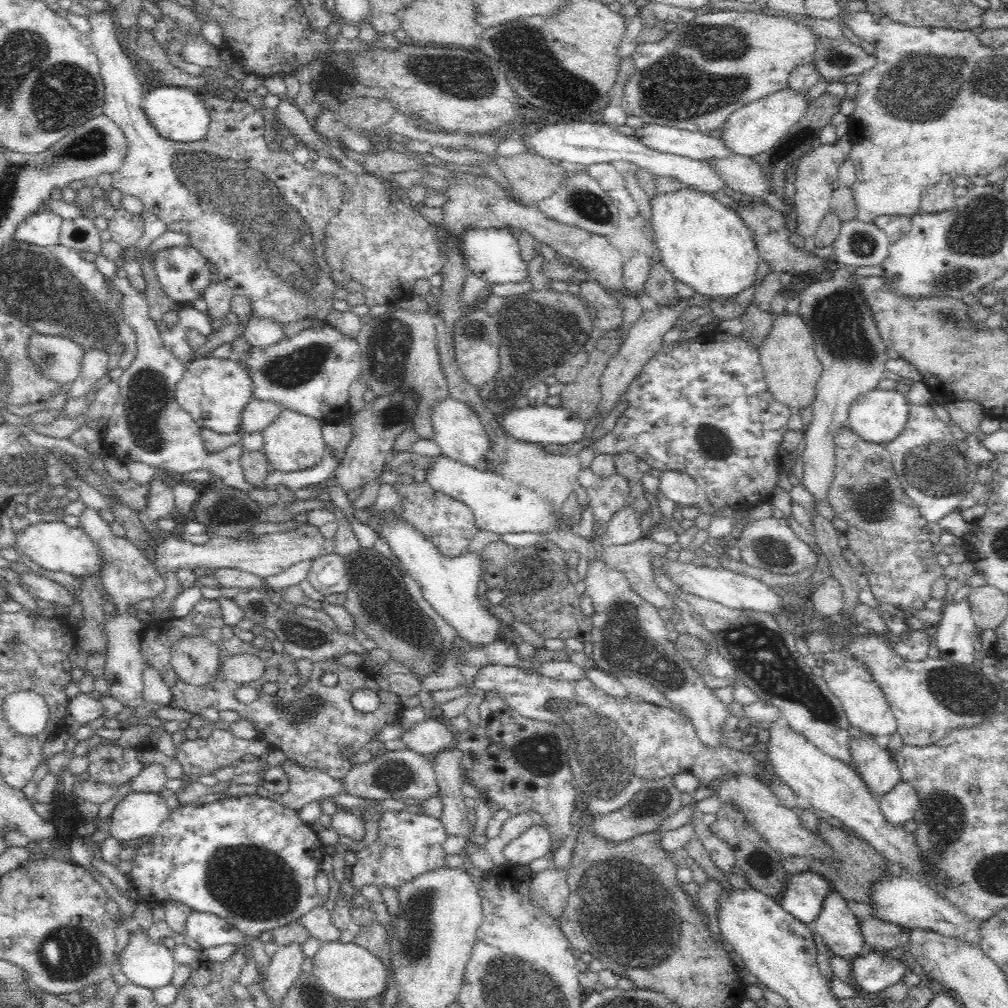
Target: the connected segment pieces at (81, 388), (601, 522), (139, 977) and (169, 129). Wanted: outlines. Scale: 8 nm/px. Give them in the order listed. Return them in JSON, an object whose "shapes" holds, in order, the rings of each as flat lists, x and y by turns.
{"shapes":[[[93,345,84,349,83,360,80,361,80,372,69,388,70,399,86,398,93,393,93,385,108,372,110,352,104,346]],[[581,468,577,478,589,497,590,508,594,514,594,528,591,533,592,540,600,546,608,546,607,535,598,534,600,528,606,524,616,512,625,506,626,498,630,496,629,481,617,473,606,479,601,479,588,468]],[[132,927,132,931,129,945,119,958,128,982,152,989,170,984,178,966,173,951,149,938,147,930]],[[164,86,155,87,143,96,140,108,152,130,160,138,174,143,191,143,200,140,208,130,211,122,209,112,204,107,201,93,193,92,185,87]]]}

